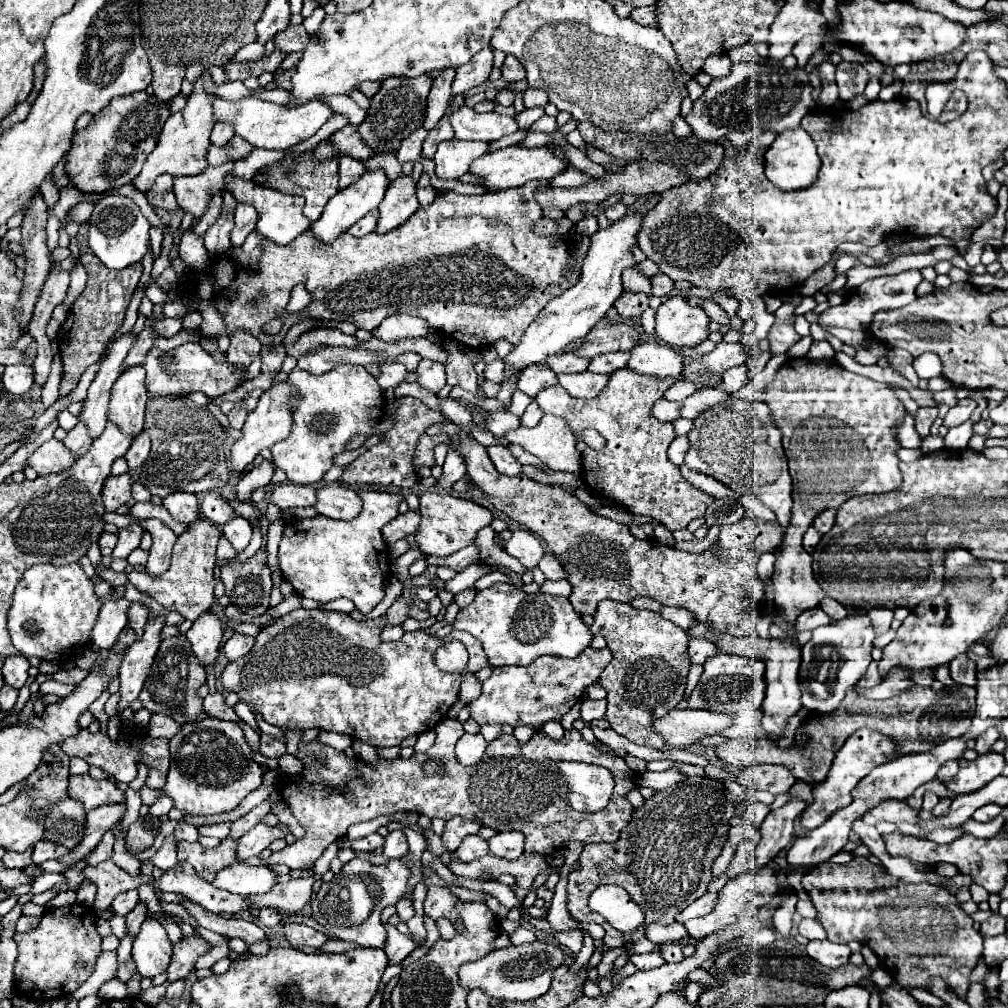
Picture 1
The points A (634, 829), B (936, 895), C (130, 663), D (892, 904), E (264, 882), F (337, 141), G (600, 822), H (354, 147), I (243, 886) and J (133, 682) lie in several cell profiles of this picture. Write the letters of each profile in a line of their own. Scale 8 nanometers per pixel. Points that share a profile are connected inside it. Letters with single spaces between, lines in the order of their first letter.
A
B D
C J
E I
F H
G

